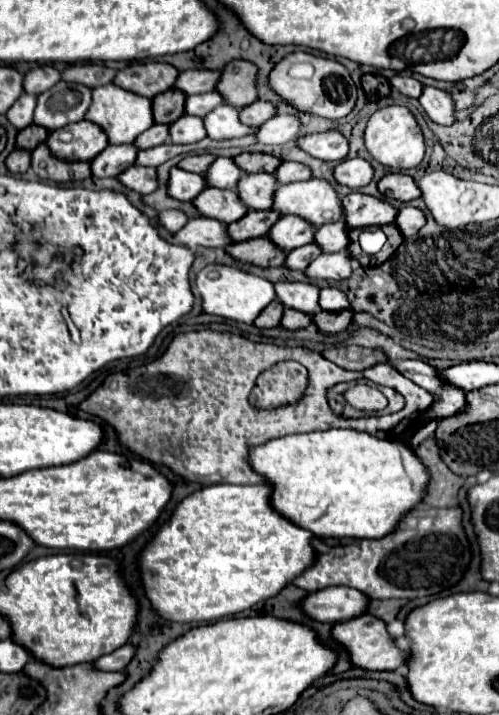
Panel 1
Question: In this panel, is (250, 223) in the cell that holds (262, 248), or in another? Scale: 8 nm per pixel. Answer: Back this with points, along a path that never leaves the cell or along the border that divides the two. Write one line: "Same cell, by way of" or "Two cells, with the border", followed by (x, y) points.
Two cells, with the border (232, 243), (246, 242), (247, 240), (252, 240), (255, 238), (266, 237)

